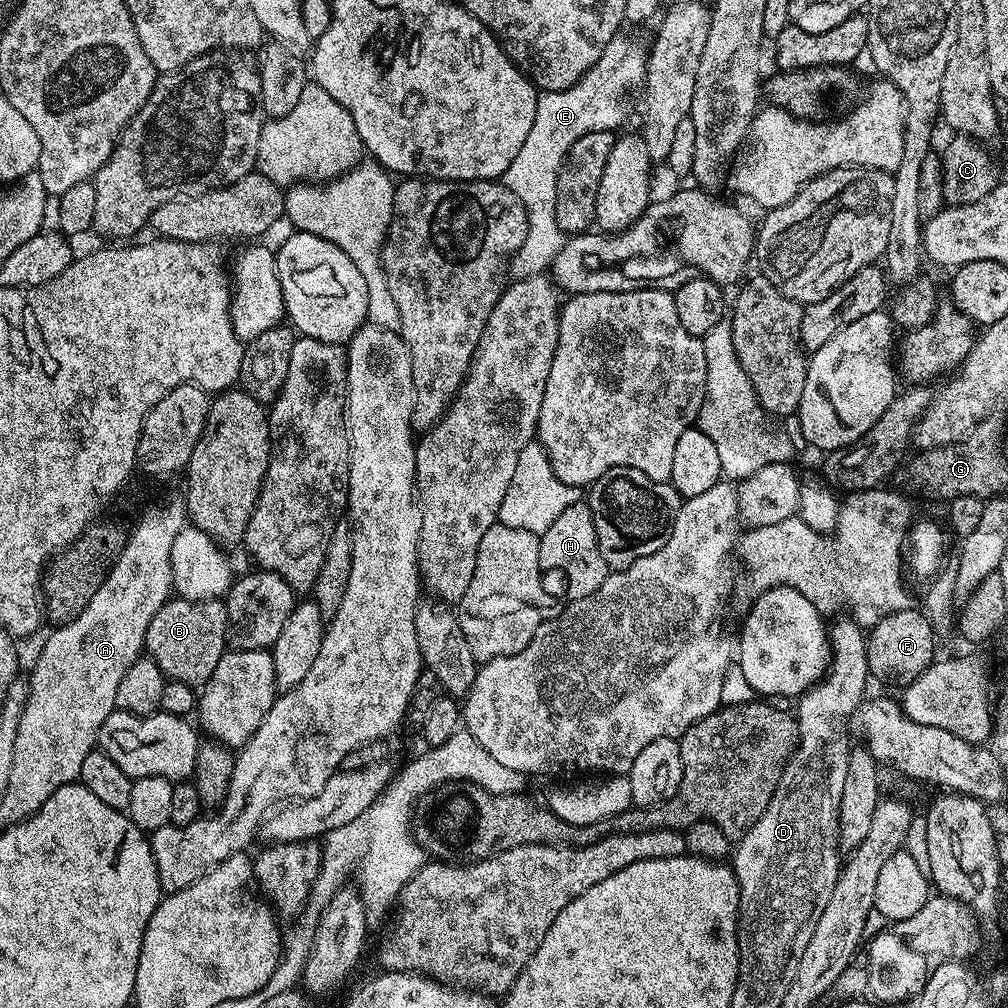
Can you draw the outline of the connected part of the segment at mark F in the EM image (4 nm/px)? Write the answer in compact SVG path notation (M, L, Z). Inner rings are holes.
M915 607L906 610L898 610L894 614L890 614L886 618L882 618L867 633L866 643L868 645L868 671L873 677L876 676L884 684L897 684L900 690L908 687L910 682L914 682L914 678L921 676L923 672L930 667L937 659L936 653L936 636L931 622L923 611L917 610Z

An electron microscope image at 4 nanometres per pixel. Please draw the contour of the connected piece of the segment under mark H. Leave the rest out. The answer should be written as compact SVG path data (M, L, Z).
M587 502L566 506L566 510L562 510L558 518L554 518L550 530L546 530L539 538L540 567L564 575L564 580L568 583L569 601L593 596L598 586L602 586L602 582L609 576L610 569L602 558L602 550L598 546L598 534L594 530L594 514L590 514Z

